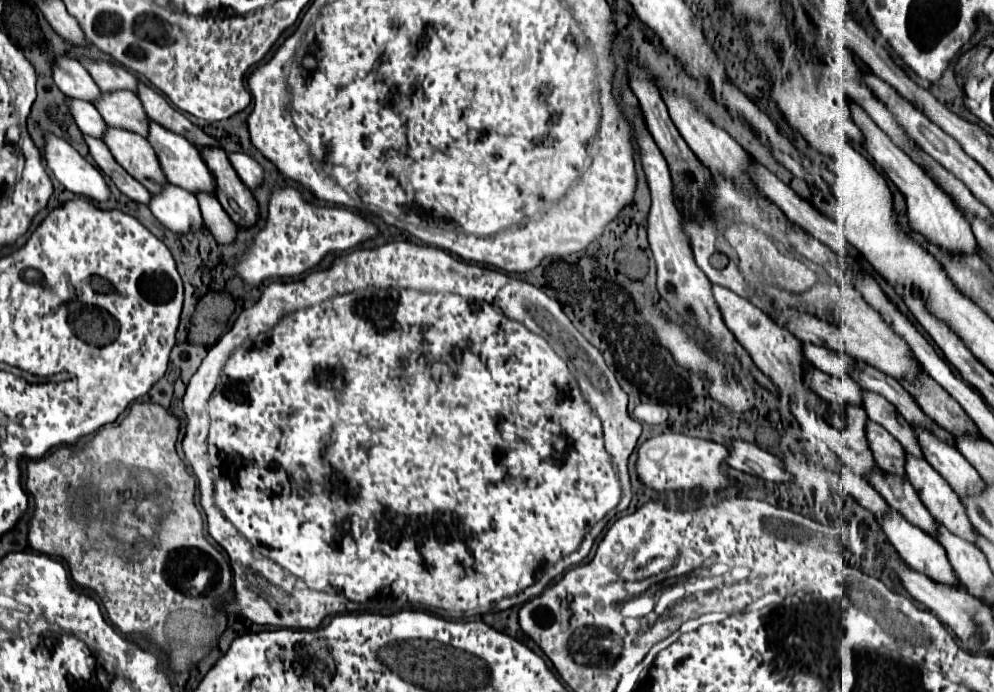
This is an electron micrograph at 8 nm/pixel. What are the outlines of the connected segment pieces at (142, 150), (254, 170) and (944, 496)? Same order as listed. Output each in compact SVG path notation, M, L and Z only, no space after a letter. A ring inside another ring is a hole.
M107 126L103 134L103 142L111 150L113 158L133 176L137 178L151 194L157 194L161 186L167 182L165 174L159 168L157 154L149 146L149 142L123 128Z
M233 152L233 154L229 154L229 162L247 188L255 188L261 184L263 168L251 156L247 156L243 152Z
M907 452L905 476L917 488L917 494L921 496L923 504L929 508L931 516L937 522L947 526L953 534L963 536L969 542L975 542L975 528L969 522L959 496L953 492L949 482L937 470L933 470L933 466L925 458L917 458Z

